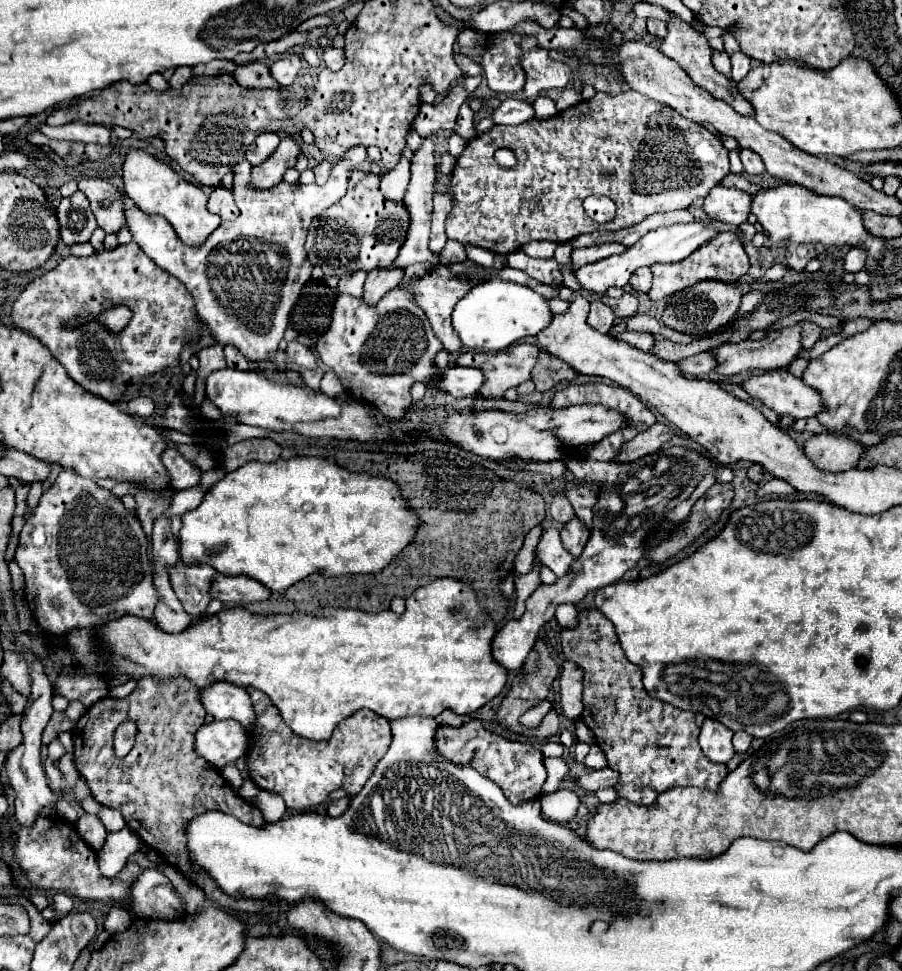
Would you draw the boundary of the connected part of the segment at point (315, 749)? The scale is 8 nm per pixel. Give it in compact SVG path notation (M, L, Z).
M248 690L258 714L258 734L248 744L250 778L262 790L276 792L292 810L308 810L328 798L332 790L342 788L348 796L356 796L372 776L378 760L386 754L392 734L390 722L366 708L342 720L328 740L316 742L294 734L264 694Z

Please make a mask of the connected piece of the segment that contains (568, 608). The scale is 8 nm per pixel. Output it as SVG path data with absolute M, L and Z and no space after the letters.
M560 604L556 608L554 618L560 622L560 626L564 628L574 628L578 624L578 616L576 616L576 608L574 604Z

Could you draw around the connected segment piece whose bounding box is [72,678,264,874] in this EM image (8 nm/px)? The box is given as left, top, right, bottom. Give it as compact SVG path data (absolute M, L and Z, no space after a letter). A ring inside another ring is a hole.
M144 678L136 684L134 692L122 700L98 700L72 730L74 762L78 772L86 778L92 796L102 806L120 810L126 824L146 846L158 850L168 864L188 874L192 872L182 832L190 818L206 810L222 810L246 824L264 824L262 812L242 800L222 772L194 752L194 734L204 724L204 716L206 710L200 704L200 690L188 680ZM126 720L136 722L138 732L132 750L120 762L114 754L112 734Z

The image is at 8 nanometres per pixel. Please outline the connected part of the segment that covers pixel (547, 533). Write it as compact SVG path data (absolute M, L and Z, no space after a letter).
M544 530L538 546L536 546L536 556L540 562L548 562L548 568L558 576L566 576L574 564L574 556L562 546L558 530Z

